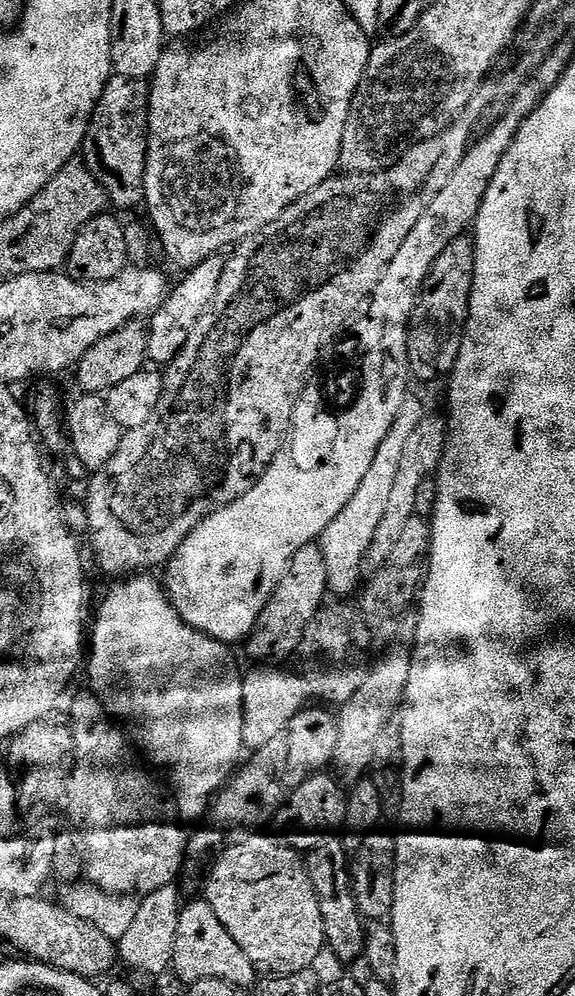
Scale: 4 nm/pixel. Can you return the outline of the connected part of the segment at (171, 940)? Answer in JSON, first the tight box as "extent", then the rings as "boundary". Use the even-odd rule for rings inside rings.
{"extent":[117,883,180,976],"boundary":[[[177,883],[166,885],[149,893],[137,905],[136,917],[124,936],[117,941],[119,961],[140,974],[160,976],[172,967],[180,907],[180,890]]]}

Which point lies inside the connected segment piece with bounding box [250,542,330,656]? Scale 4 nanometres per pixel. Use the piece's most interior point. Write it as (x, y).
(285, 619)

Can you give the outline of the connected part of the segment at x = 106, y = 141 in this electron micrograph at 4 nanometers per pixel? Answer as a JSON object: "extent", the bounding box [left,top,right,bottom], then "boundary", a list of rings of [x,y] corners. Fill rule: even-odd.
{"extent":[82,74,150,208],"boundary":[[[123,74],[113,75],[96,107],[96,113],[92,116],[92,124],[88,127],[88,133],[84,139],[82,149],[82,160],[93,178],[98,181],[104,189],[107,199],[113,200],[120,208],[136,208],[145,203],[144,199],[144,171],[148,161],[148,142],[146,133],[148,131],[148,101],[150,99],[150,88],[143,79],[125,76]]]}

